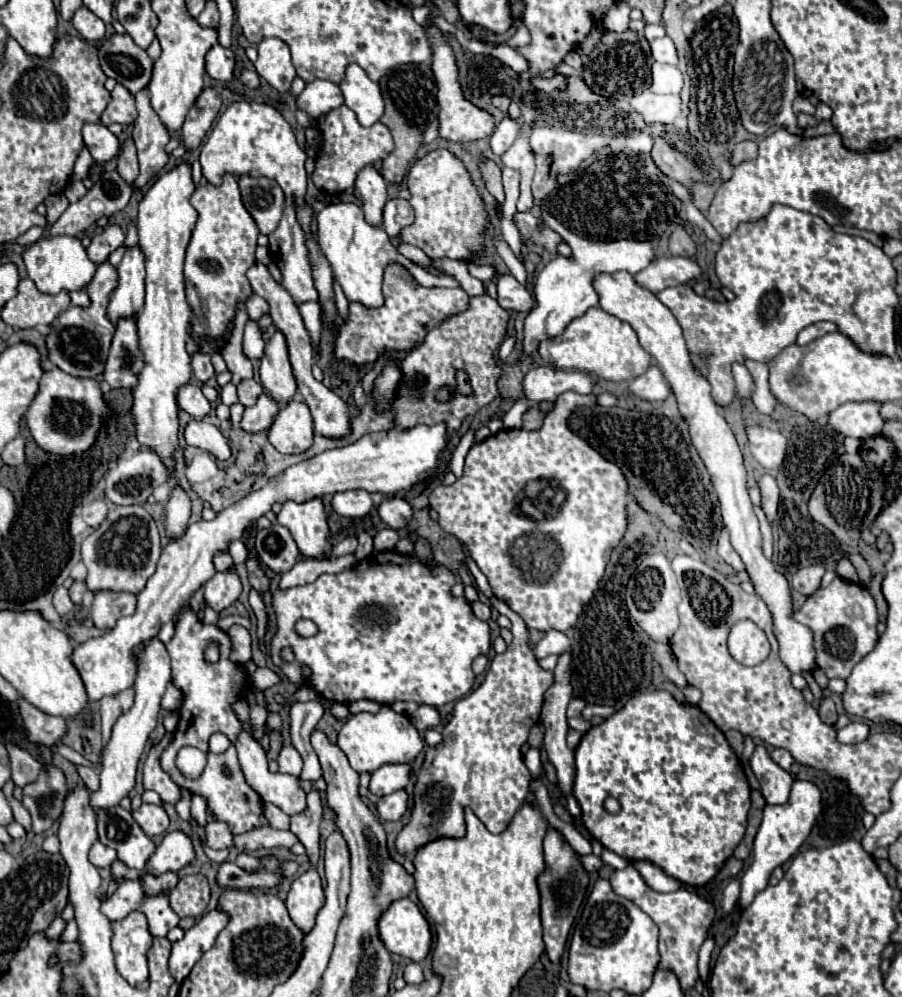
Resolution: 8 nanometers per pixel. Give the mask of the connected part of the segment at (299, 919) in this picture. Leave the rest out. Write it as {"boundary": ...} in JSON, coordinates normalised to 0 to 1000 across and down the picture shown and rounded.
{"boundary":[[[344,870],[337,878],[326,882],[326,886],[319,894],[317,910],[319,910],[319,916],[322,916],[324,924],[337,936],[341,936],[348,930],[350,918],[357,912],[357,908],[359,908],[357,884],[355,884],[350,872]]]}

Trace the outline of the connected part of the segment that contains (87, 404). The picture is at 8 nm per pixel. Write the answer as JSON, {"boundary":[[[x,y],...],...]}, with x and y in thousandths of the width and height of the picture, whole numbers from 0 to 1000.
{"boundary":[[[53,368],[44,380],[40,398],[29,412],[29,424],[38,442],[49,452],[80,456],[102,448],[118,416],[122,416],[122,410],[115,404],[109,380],[82,380],[80,376],[64,372],[64,368]]]}

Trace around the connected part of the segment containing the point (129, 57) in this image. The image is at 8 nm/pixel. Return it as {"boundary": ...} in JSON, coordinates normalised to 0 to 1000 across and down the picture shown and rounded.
{"boundary":[[[124,35],[109,49],[111,65],[118,77],[129,79],[146,95],[164,87],[169,79],[171,61],[160,49],[155,49],[144,35]]]}

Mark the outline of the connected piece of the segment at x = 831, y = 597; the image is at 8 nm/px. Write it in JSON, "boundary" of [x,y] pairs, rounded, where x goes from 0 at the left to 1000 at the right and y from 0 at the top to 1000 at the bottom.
{"boundary":[[[927,579],[916,591],[905,593],[900,601],[896,601],[882,615],[880,621],[894,629],[898,629],[902,637],[902,651],[905,651],[905,667],[918,677],[938,681],[947,667],[960,659],[971,643],[973,643],[973,615],[971,605],[962,591],[953,585],[936,583]]]}

